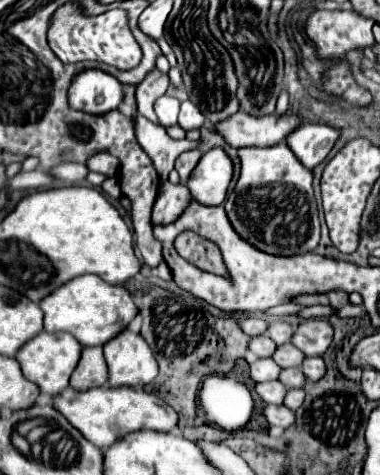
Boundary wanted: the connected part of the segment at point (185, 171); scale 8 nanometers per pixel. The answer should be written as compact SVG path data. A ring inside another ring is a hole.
M190 149L190 151L184 151L184 153L176 159L174 169L178 171L182 183L188 181L188 175L192 173L192 169L196 167L196 163L198 163L200 157L202 157L202 149Z

